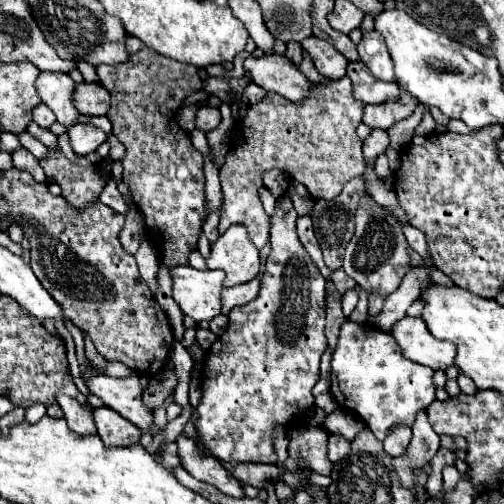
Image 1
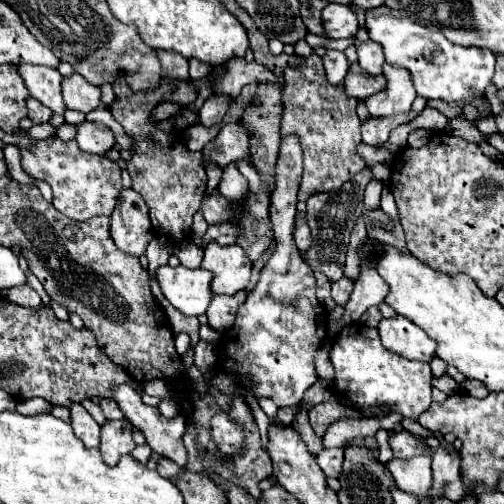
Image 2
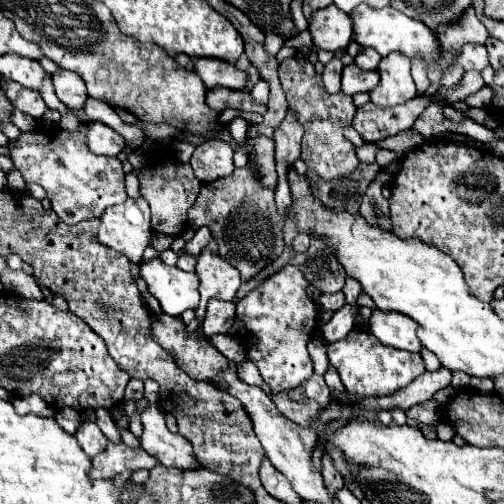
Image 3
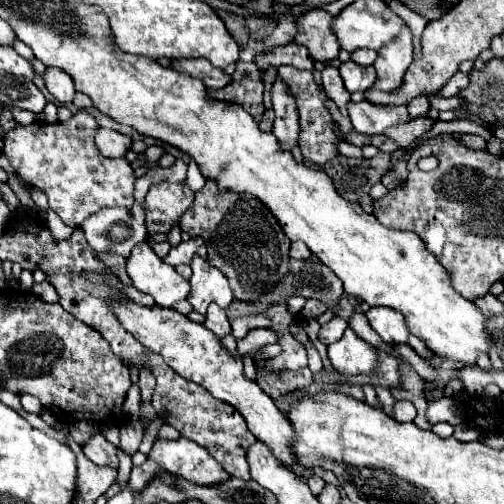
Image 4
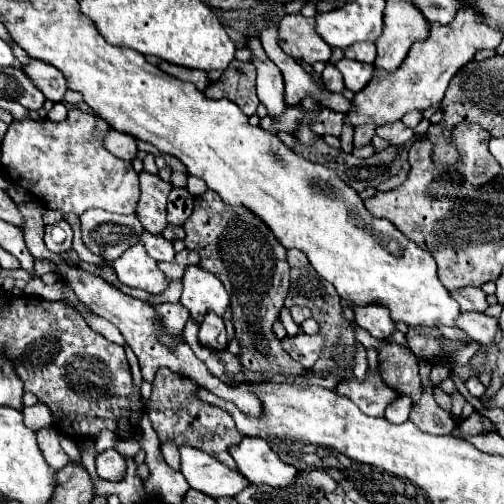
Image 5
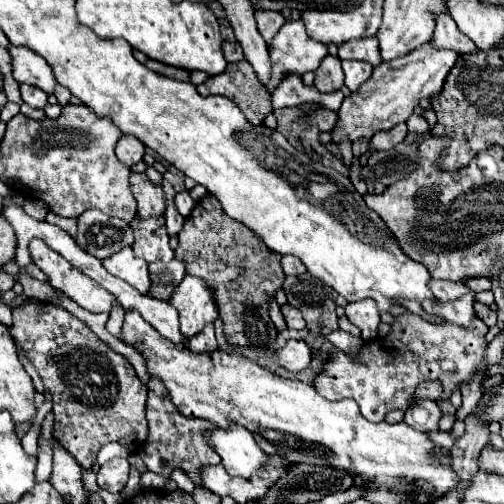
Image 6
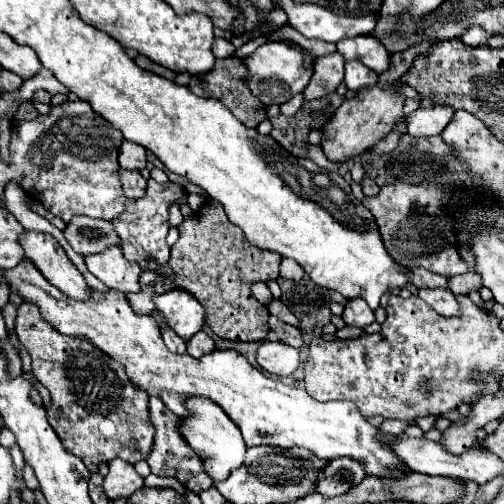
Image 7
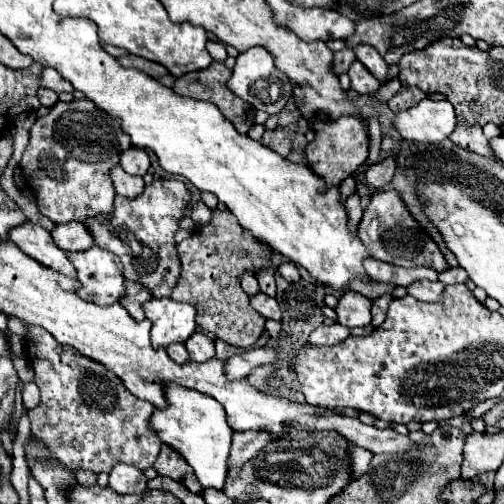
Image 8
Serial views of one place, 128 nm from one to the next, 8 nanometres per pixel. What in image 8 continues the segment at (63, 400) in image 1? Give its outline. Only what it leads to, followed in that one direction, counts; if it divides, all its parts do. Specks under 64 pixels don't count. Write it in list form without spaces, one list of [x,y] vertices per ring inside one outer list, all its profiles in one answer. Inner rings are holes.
[[[116,464],[110,472],[110,484],[118,494],[142,494],[146,490],[146,476],[130,464]]]

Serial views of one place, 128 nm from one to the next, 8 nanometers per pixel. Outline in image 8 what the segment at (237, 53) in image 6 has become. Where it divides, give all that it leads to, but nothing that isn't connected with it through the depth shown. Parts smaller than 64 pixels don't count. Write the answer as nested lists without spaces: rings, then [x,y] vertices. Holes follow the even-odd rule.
[[[210,40],[206,48],[208,48],[208,52],[210,52],[210,56],[212,56],[214,60],[222,60],[222,62],[224,62],[226,56],[228,56],[228,54],[226,54],[226,46],[224,46],[222,42],[218,42],[218,40]]]

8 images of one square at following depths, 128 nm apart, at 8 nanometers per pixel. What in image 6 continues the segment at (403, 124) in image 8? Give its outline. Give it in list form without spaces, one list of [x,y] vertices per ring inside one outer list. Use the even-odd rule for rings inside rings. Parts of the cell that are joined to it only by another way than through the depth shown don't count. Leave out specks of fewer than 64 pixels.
[[[412,114],[406,124],[408,124],[408,130],[416,132],[416,134],[426,134],[430,130],[428,122],[424,120],[424,116],[418,116],[418,114]]]

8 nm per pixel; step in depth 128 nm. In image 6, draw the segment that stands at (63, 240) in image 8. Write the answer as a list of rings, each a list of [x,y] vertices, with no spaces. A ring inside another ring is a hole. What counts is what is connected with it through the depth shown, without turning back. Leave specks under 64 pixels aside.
[[[86,210],[78,218],[76,244],[88,254],[104,260],[114,252],[134,244],[134,232],[128,222],[108,216],[100,210]]]

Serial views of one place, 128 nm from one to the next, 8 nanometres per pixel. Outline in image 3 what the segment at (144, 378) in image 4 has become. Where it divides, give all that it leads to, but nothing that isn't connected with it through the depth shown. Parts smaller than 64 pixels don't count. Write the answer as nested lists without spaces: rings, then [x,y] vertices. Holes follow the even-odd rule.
[[[154,380],[144,381],[144,398],[148,404],[156,404],[160,399],[160,387]]]

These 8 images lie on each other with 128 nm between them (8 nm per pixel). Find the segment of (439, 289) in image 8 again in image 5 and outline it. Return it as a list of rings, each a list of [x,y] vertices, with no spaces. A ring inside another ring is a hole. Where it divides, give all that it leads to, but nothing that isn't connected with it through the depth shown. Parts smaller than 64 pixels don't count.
[[[464,312],[458,320],[456,326],[462,328],[474,342],[490,348],[494,344],[494,338],[498,334],[498,326],[500,320],[486,316],[486,314],[472,314],[472,312]]]

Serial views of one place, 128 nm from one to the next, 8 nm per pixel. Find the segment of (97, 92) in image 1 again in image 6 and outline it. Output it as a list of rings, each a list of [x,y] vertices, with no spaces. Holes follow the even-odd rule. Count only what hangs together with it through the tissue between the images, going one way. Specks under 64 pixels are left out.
[[[10,46],[12,54],[12,68],[14,68],[14,80],[16,82],[26,82],[32,84],[46,94],[54,92],[54,86],[58,84],[56,78],[52,76],[52,68],[44,64],[42,56],[36,56],[32,50],[24,46]]]

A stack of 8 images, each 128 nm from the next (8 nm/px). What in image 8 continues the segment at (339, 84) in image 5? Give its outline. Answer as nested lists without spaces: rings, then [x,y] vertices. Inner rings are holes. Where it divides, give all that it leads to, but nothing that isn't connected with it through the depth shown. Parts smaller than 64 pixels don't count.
[[[340,50],[340,52],[334,52],[334,58],[332,58],[332,72],[336,76],[340,76],[342,72],[348,72],[350,64],[354,62],[354,52],[352,50]]]

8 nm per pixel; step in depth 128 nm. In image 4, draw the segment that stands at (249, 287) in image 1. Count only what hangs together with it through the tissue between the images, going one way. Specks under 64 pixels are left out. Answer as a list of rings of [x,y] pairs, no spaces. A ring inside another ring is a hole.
[[[210,304],[208,306],[208,314],[206,314],[204,326],[210,332],[214,332],[216,336],[220,336],[220,338],[226,336],[226,334],[230,334],[230,322],[226,318],[226,312],[218,304]]]

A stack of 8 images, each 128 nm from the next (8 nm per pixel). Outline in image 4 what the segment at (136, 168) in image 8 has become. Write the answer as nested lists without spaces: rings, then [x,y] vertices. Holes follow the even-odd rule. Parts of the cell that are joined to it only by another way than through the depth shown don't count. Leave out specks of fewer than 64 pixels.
[[[98,128],[98,132],[96,132],[96,146],[108,158],[124,156],[130,150],[130,144],[132,144],[132,140],[116,130]]]

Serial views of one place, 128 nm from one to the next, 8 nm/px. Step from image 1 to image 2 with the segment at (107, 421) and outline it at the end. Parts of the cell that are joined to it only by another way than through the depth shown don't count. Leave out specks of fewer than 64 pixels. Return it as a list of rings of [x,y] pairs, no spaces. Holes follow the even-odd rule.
[[[108,420],[100,442],[100,452],[106,464],[116,464],[122,454],[130,454],[136,442],[132,438],[132,424],[128,420]]]

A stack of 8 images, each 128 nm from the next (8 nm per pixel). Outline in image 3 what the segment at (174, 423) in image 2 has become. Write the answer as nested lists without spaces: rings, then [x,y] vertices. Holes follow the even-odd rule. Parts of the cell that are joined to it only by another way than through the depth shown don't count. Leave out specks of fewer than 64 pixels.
[[[152,404],[142,412],[142,424],[144,434],[140,438],[140,446],[148,454],[156,456],[164,466],[188,468],[188,470],[198,468],[192,444],[180,432],[168,430],[164,412],[160,410],[158,404]]]

